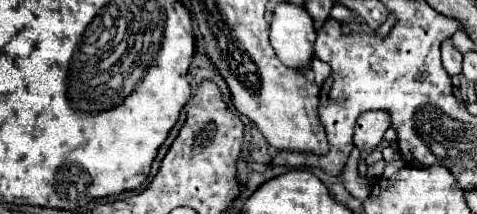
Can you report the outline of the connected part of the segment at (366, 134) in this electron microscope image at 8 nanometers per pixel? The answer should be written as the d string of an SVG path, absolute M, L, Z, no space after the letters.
M383 111L361 113L355 125L355 135L353 135L355 147L365 153L373 151L383 141L383 135L389 129L389 125L391 125L391 119Z

